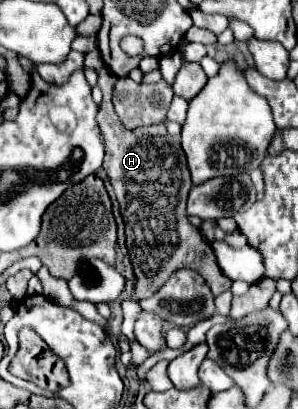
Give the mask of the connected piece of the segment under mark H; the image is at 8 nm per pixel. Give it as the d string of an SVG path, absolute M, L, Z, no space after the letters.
M107 67L99 69L99 87L103 91L103 101L99 105L97 125L101 129L101 139L105 145L103 169L113 185L125 223L127 249L137 279L137 299L151 297L167 281L167 275L179 267L191 267L203 275L213 295L227 291L231 287L231 281L225 279L219 271L211 245L203 239L201 231L187 221L185 201L193 183L179 139L167 133L165 121L135 131L125 129L113 109L111 97L115 85L113 75L107 71Z

